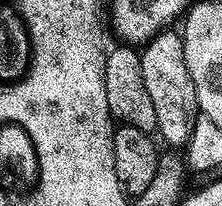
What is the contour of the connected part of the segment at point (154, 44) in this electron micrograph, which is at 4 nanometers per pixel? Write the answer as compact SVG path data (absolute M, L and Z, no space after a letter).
M175 29L160 31L148 43L142 44L139 56L141 77L145 80L145 89L149 92L157 116L155 131L158 138L160 140L163 138L171 146L168 148L182 148L193 133L195 120L201 115L197 89L193 89L193 77L189 77L189 69L185 65L185 45L182 34Z

